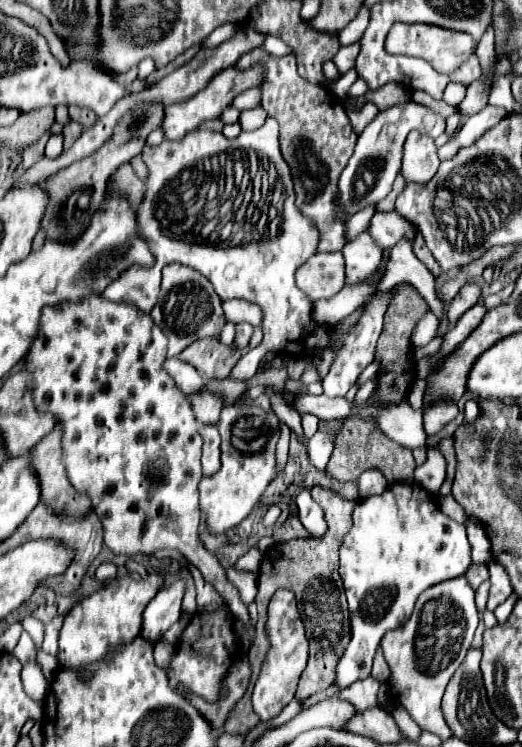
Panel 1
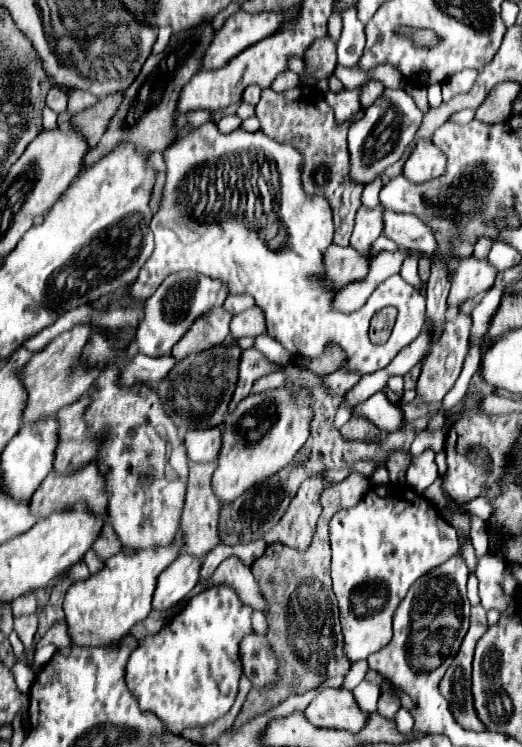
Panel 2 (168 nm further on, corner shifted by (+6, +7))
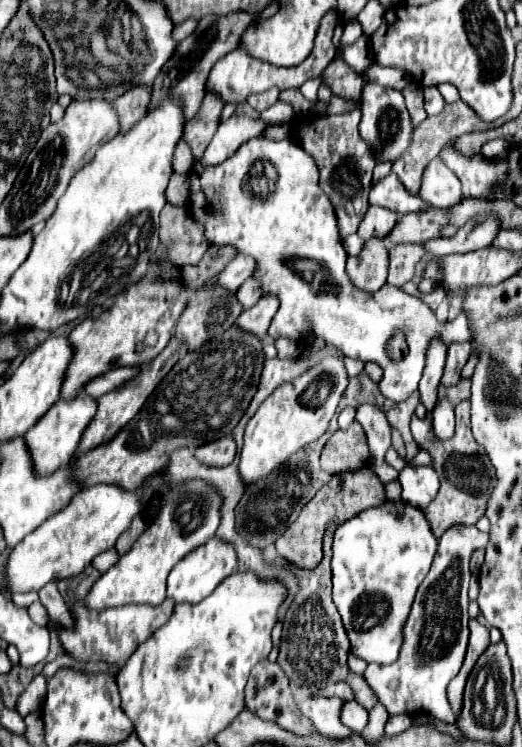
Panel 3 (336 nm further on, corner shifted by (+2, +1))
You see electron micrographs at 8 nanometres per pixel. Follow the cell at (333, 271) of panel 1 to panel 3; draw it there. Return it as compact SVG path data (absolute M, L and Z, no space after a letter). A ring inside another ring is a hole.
M370 239L358 257L348 257L346 271L350 281L366 293L378 291L388 275L388 247L384 239Z

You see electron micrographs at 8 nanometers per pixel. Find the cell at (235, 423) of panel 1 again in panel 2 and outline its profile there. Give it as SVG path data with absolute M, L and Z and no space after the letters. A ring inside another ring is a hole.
M274 389L242 399L240 405L224 417L222 449L212 475L212 491L220 503L230 505L256 483L284 469L308 439L310 419L310 397L302 391L288 393L284 389Z

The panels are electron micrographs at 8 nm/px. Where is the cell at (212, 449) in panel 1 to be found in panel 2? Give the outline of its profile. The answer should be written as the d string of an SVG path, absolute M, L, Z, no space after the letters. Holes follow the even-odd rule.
M190 429L186 431L186 449L188 457L194 463L210 463L220 451L220 429Z

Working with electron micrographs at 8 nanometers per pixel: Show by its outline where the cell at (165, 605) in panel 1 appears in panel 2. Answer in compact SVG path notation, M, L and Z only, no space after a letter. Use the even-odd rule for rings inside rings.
M180 553L172 565L168 565L156 583L156 593L152 597L152 609L162 611L162 609L172 609L180 599L186 597L198 583L198 571L200 571L202 559L192 557L188 553Z

